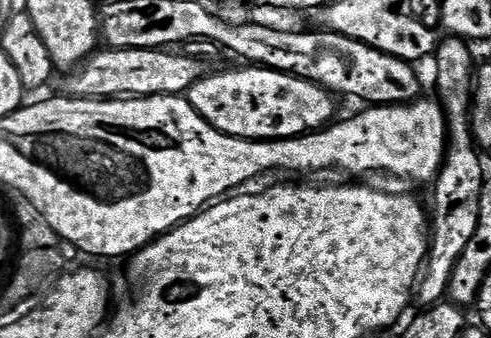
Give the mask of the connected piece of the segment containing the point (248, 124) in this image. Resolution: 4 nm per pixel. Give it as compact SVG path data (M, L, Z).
M241 66L234 72L217 72L206 74L191 85L187 93L189 105L215 130L228 136L244 140L290 140L293 136L303 136L307 132L318 131L334 119L334 93L328 92L310 80L304 80L291 74L276 72L260 66Z

